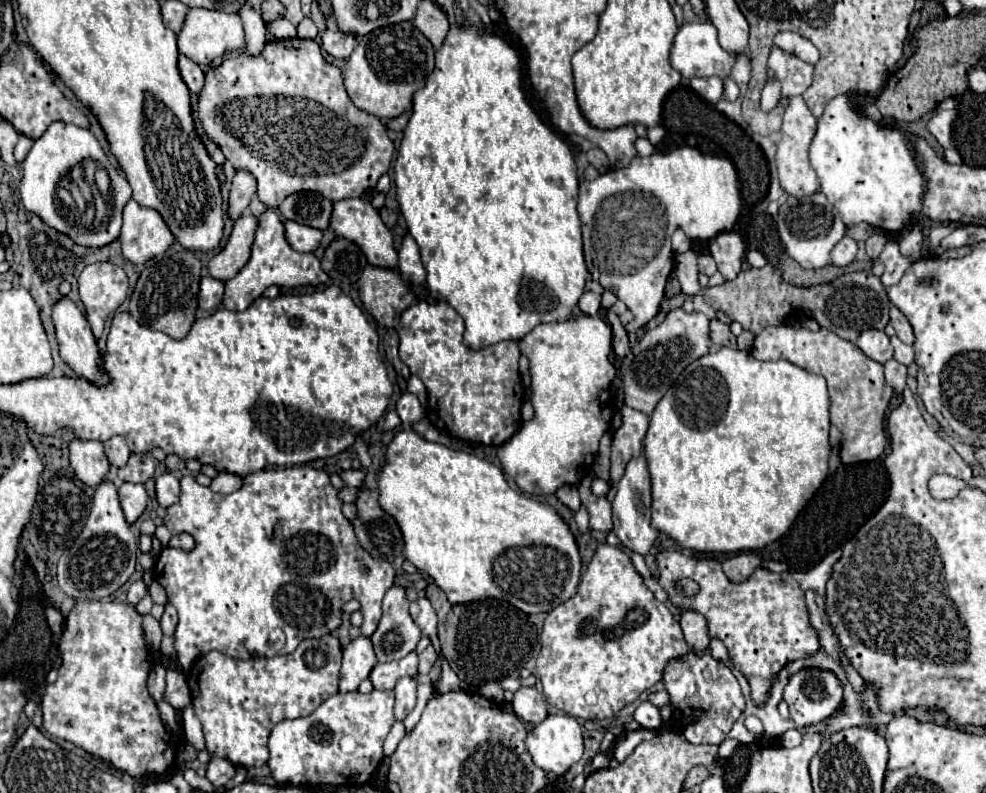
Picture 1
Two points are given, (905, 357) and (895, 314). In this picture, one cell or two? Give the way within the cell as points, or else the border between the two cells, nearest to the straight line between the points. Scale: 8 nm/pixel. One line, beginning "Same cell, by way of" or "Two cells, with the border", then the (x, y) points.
Two cells, with the border (892, 333), (894, 333), (901, 341), (903, 341), (903, 343), (906, 343), (907, 345), (912, 345)

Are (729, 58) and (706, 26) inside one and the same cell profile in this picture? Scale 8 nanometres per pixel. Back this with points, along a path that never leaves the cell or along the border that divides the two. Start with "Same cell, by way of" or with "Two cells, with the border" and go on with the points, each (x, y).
Same cell, by way of (721, 57)

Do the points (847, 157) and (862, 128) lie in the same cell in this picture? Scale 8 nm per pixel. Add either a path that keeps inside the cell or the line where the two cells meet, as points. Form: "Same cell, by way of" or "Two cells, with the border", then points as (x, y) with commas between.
Same cell, by way of (851, 143)

